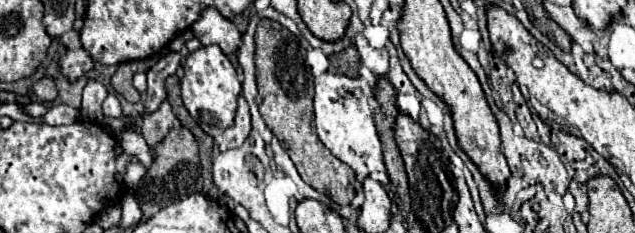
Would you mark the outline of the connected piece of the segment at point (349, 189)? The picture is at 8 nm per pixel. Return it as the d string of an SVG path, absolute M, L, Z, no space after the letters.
M261 19L255 33L255 65L259 85L259 113L279 143L289 151L301 179L317 191L325 191L337 205L351 203L355 195L353 171L339 161L315 135L313 121L313 75L305 63L297 37L279 21Z

